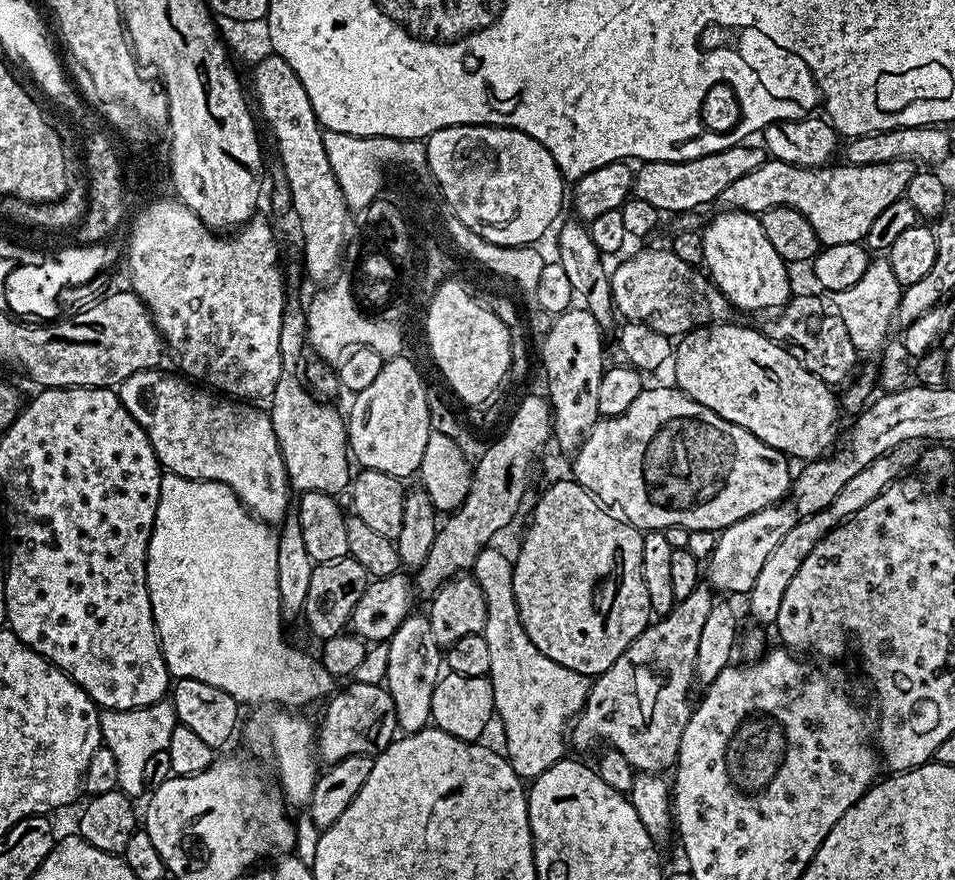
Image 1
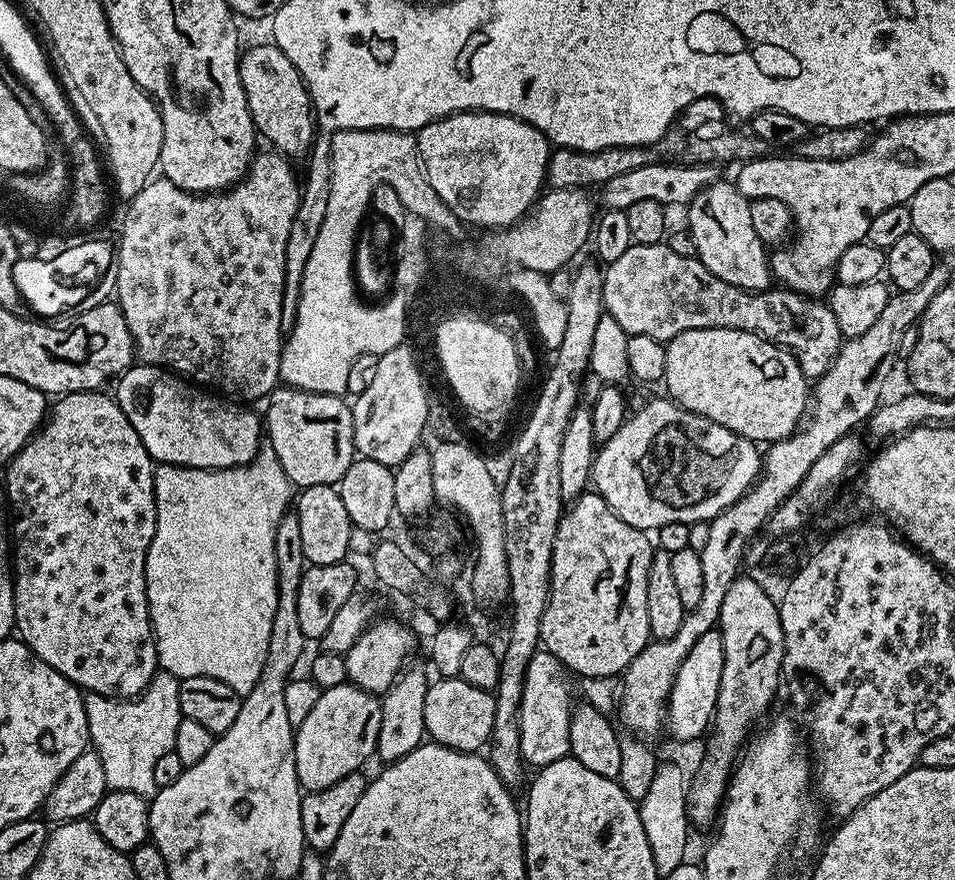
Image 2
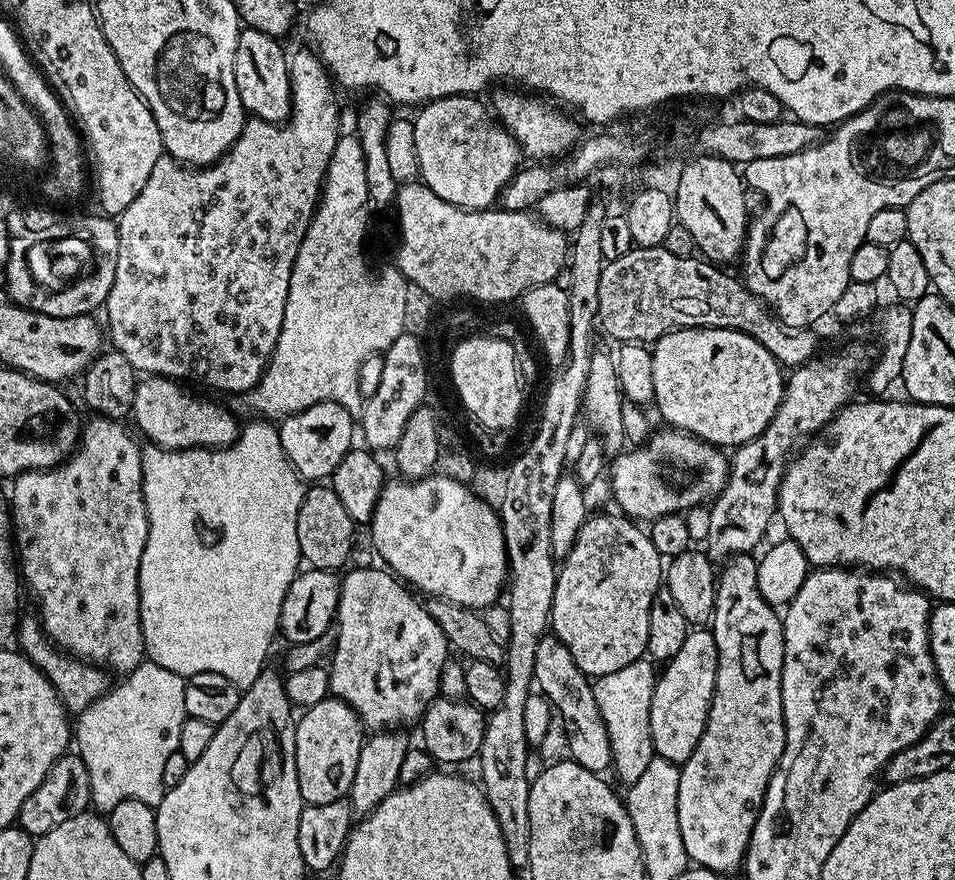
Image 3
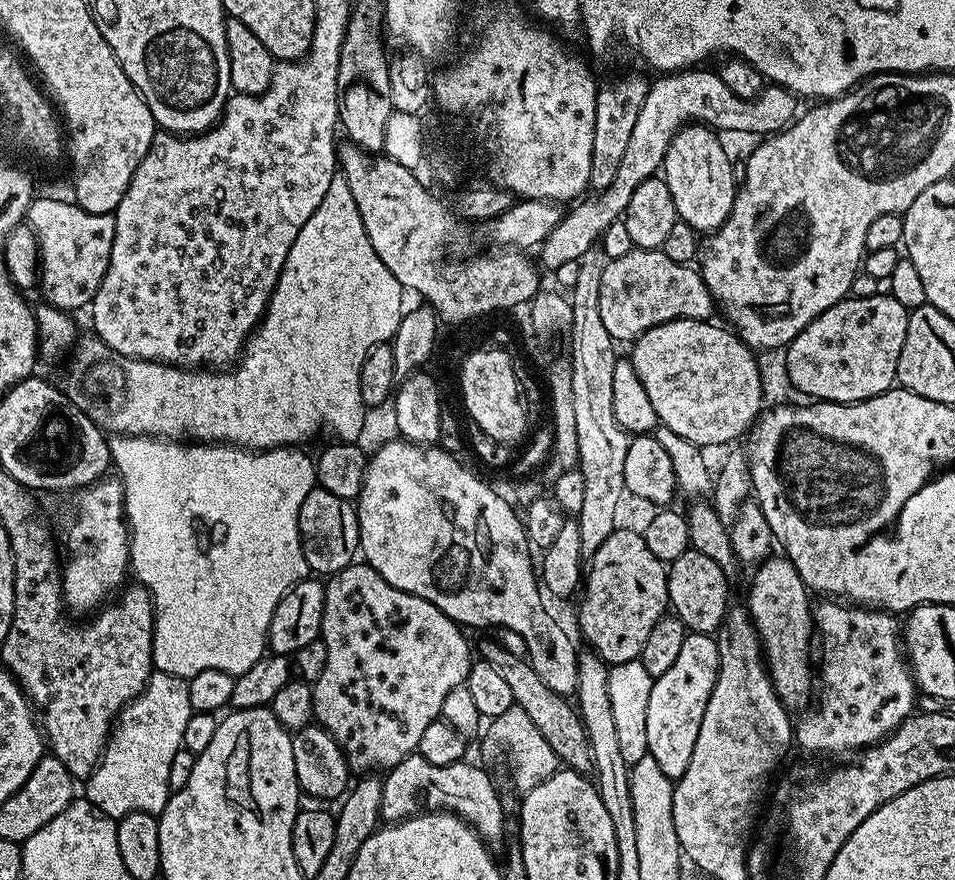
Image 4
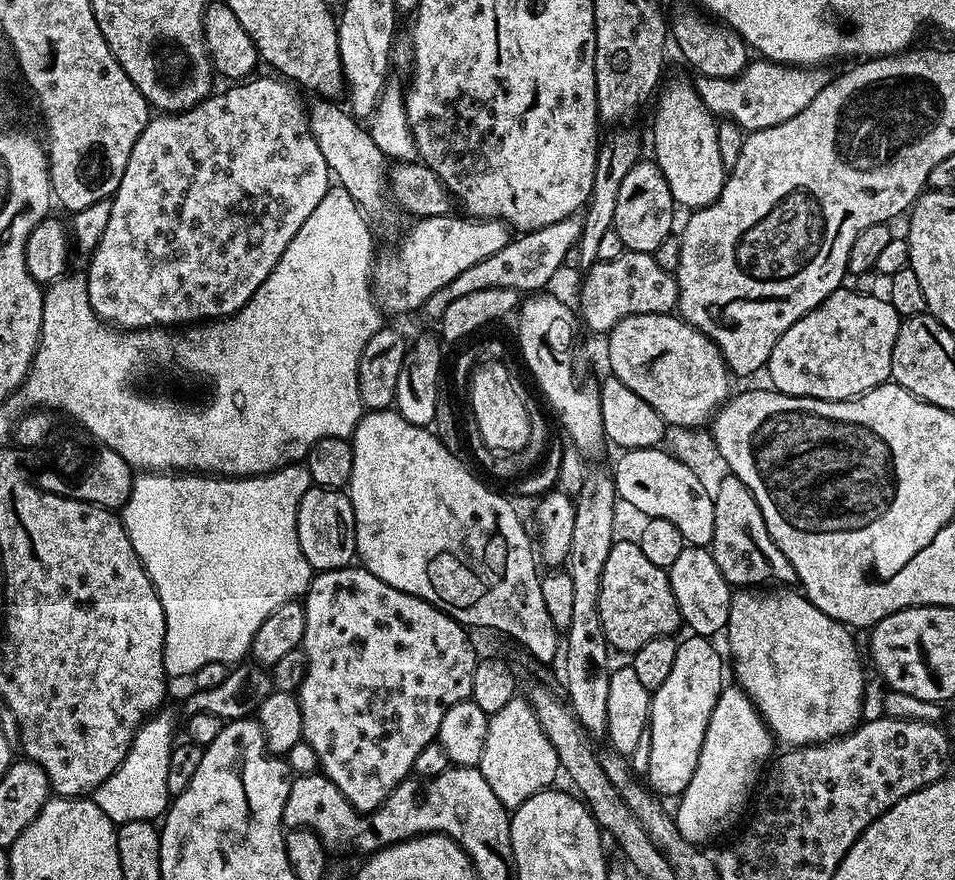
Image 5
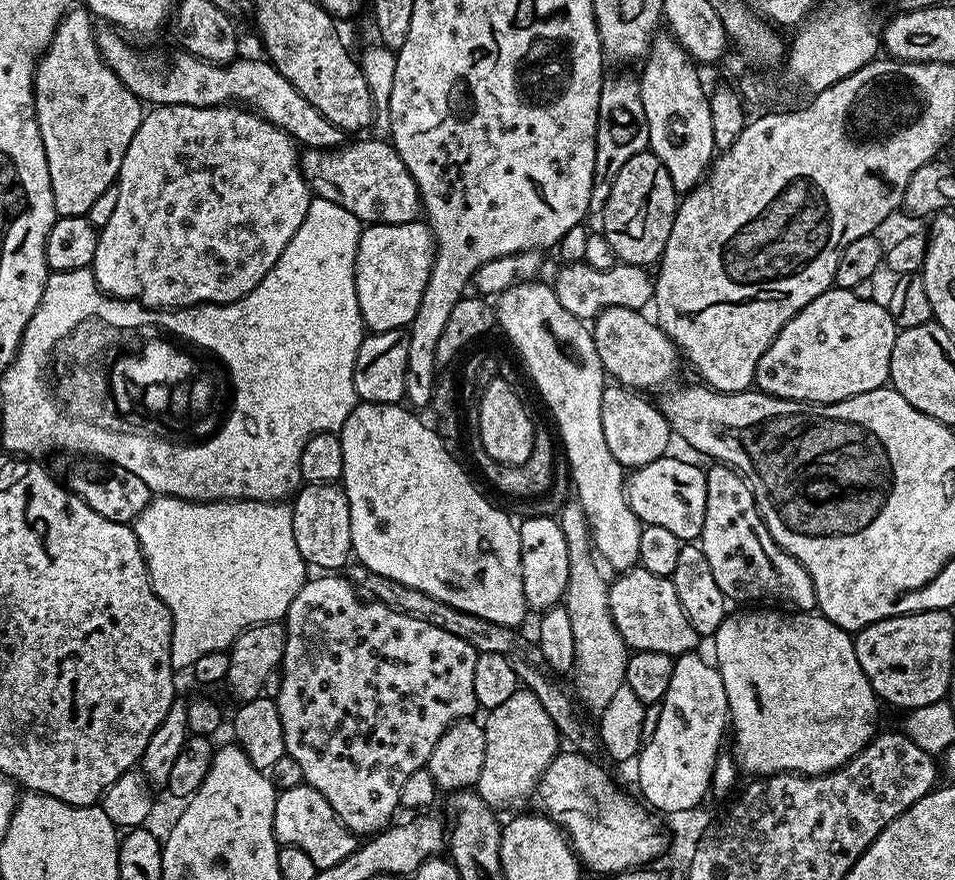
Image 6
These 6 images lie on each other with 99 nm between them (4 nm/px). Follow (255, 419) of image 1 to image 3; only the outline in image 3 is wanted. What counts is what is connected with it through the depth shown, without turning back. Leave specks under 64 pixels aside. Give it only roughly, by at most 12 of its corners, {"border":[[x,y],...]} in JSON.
{"border":[[169,377],[136,386],[132,418],[157,447],[229,447],[240,424]]}

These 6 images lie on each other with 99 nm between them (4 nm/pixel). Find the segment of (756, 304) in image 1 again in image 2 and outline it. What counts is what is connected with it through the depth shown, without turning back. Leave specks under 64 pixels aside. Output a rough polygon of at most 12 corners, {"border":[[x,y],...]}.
{"border":[[735,183],[686,205],[696,259],[747,292],[774,277]]}

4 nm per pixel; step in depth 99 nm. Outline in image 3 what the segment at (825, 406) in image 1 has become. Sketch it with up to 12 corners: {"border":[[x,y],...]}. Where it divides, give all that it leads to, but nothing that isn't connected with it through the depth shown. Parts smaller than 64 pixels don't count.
{"border":[[729,328],[651,345],[665,425],[721,450],[758,438],[786,372]]}

